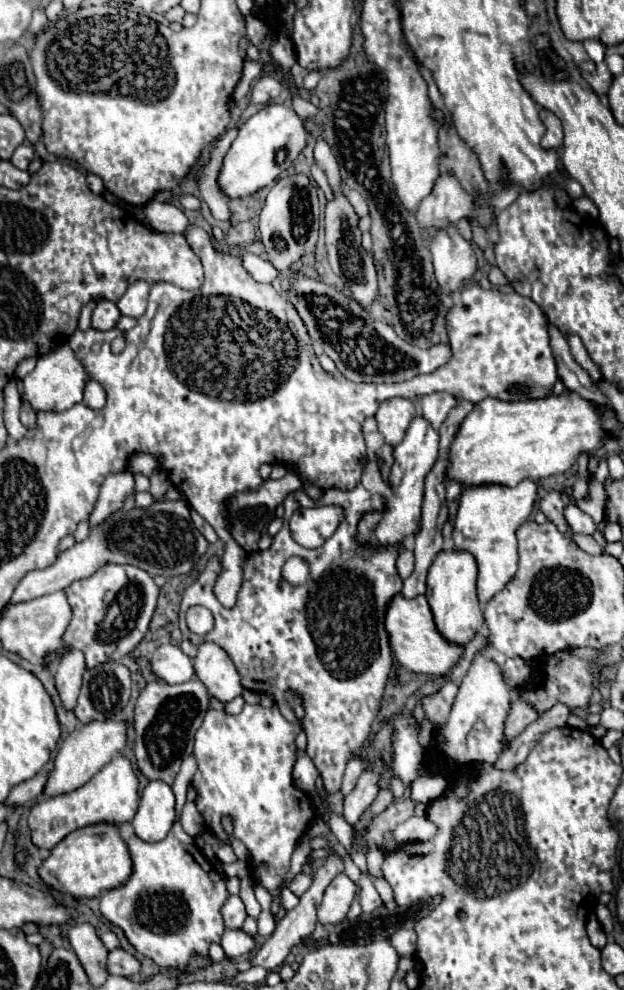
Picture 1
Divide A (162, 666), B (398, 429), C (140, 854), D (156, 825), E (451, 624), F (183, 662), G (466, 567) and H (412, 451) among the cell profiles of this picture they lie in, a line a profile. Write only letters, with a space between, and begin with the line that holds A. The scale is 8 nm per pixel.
A F
B
C
D
E G
H

